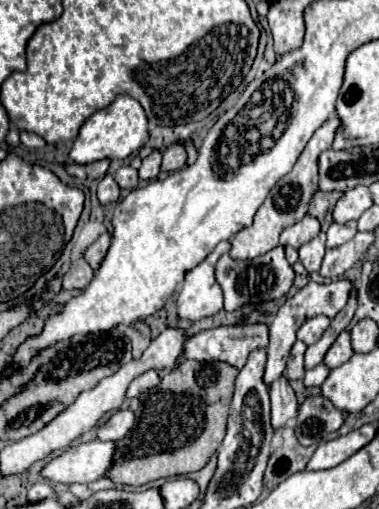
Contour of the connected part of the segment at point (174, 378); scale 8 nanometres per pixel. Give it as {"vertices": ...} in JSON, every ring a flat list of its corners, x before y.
{"vertices":[[184,361,176,365,168,375,162,377,156,389,140,395,140,417,128,433,128,437,116,441,116,453,112,457,112,467,106,473,116,485,146,485,160,477,176,477,198,471,206,465,210,455,222,445,226,433,226,419,232,401,232,389,238,369,228,363,200,363]]}

